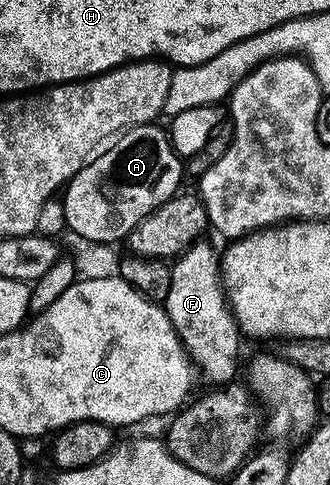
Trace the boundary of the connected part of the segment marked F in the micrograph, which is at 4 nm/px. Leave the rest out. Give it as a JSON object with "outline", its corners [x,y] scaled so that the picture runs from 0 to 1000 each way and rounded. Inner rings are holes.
{"outline":[[[597,495],[518,551],[515,610],[503,610],[494,635],[603,777],[645,788],[645,798],[676,798],[718,777],[733,691],[667,569],[667,524],[630,495]]]}

